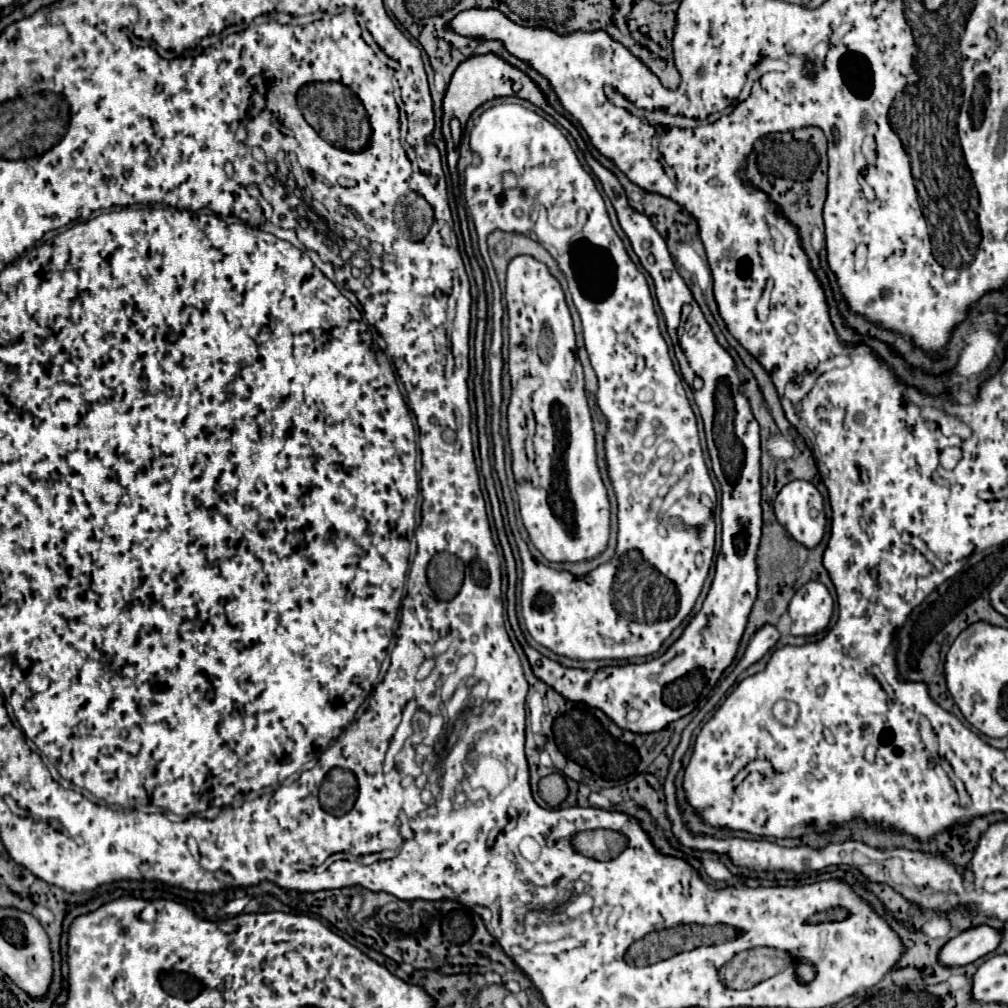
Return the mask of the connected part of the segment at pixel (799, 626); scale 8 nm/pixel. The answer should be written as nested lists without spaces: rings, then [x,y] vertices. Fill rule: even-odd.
[[[820,582],[804,584],[792,598],[788,614],[792,618],[791,634],[810,636],[820,634],[832,618],[834,600],[828,588]]]

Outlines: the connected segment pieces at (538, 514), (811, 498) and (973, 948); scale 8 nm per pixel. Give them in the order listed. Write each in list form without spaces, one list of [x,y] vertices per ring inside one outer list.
[[[516,256],[508,264],[506,276],[506,310],[508,310],[508,372],[516,382],[524,374],[536,374],[542,378],[542,386],[530,396],[530,408],[536,422],[534,444],[534,472],[528,470],[528,454],[524,448],[528,436],[526,416],[508,416],[508,442],[512,450],[512,472],[516,480],[516,494],[520,516],[532,544],[550,562],[580,562],[598,556],[610,536],[610,502],[596,466],[596,440],[592,430],[590,408],[584,394],[584,374],[580,360],[576,358],[576,340],[570,310],[564,300],[564,292],[548,268],[530,256]]]
[[[806,480],[788,482],[778,492],[774,498],[774,514],[790,536],[808,548],[814,548],[824,536],[826,518],[822,512],[822,496]]]
[[[980,924],[974,928],[968,928],[954,936],[940,952],[940,962],[946,966],[966,966],[998,948],[1002,942],[1002,932]]]

